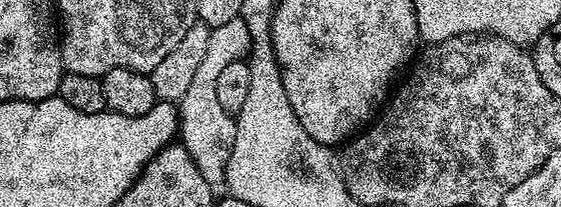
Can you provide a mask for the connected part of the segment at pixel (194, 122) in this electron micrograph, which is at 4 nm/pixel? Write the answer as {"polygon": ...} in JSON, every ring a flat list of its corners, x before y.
{"polygon":[[239,17,224,23,222,27,210,30,207,40,206,55,194,73,190,87,181,97,179,103,179,138,188,154,195,160,195,166,214,190,222,189,225,185,227,162,231,158,231,149,235,144,237,123,234,115,224,111,216,96,216,81,220,73,228,65,242,61,249,52,250,36,247,24]]}

